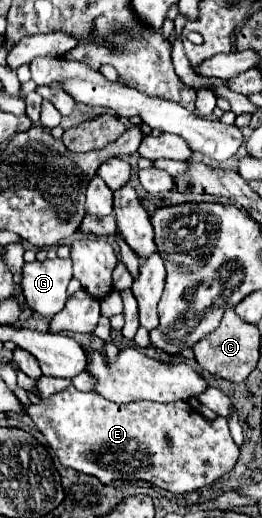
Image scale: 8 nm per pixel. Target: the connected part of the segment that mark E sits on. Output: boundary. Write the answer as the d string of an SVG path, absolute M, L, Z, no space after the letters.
M69 385L41 399L41 403L23 403L23 411L33 419L65 467L93 475L103 485L141 479L169 493L183 495L213 485L239 459L239 447L231 439L227 419L217 417L215 421L207 421L187 401L167 405L131 401L119 405Z

